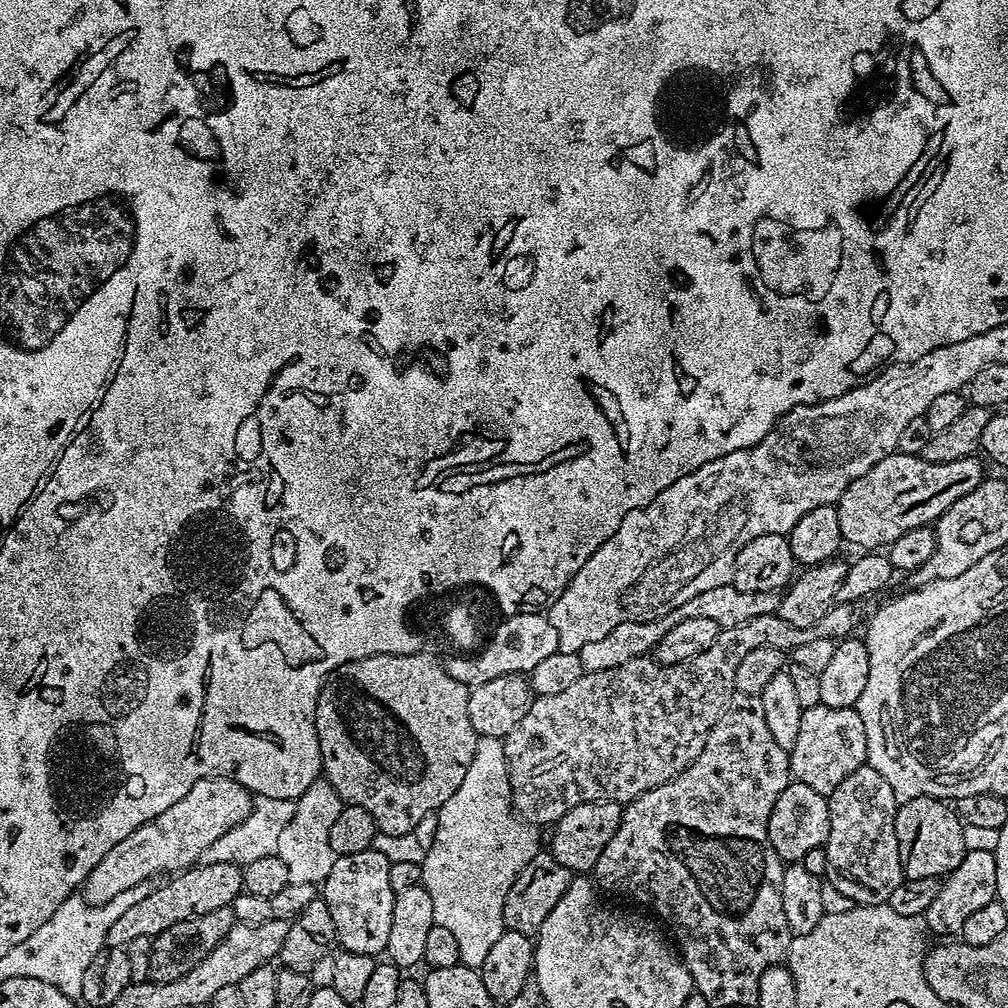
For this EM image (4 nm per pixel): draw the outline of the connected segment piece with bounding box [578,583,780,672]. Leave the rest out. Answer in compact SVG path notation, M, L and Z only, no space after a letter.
M733 584L714 586L714 590L705 590L702 594L694 594L690 602L682 602L682 606L670 608L663 616L655 620L639 620L638 622L622 622L622 626L614 626L610 634L597 638L595 642L586 642L578 653L585 672L610 670L622 666L622 662L639 660L645 654L651 653L663 638L678 622L686 622L686 618L710 618L721 628L733 628L742 622L750 622L750 618L758 618L762 614L776 612L780 606L780 596L776 592L747 592L738 590Z

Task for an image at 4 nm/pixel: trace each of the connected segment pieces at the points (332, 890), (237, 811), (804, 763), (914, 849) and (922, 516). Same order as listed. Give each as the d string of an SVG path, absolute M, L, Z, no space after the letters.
M375 846L358 854L337 856L322 885L322 898L334 918L339 947L346 952L376 958L390 942L390 917L394 915L396 891L390 886L390 861Z
M210 776L194 782L194 786L190 786L189 792L184 797L178 798L174 806L162 810L158 818L138 826L138 830L134 830L130 838L122 838L122 842L118 842L118 846L114 846L114 850L110 850L110 854L106 854L106 858L102 858L98 866L94 866L84 884L82 892L84 899L98 906L107 900L112 900L114 894L125 892L127 888L133 888L136 884L151 881L151 876L156 876L159 872L172 874L177 870L187 869L201 857L212 842L218 841L220 835L226 834L235 824L246 819L251 813L252 803L249 790L242 787L238 781L228 779L227 776Z
M819 703L813 708L806 708L802 714L802 722L798 726L798 738L790 749L788 767L791 779L795 783L811 786L813 790L818 790L818 794L829 797L834 790L838 790L838 782L842 782L842 778L860 768L867 758L866 728L862 726L862 718L856 713L855 708L835 708Z
M919 796L903 801L897 807L896 837L904 875L909 880L921 880L931 876L943 878L956 869L965 852L969 851L970 844L964 841L965 825L957 809L944 803L948 802L939 796Z
M899 450L882 458L862 478L850 482L850 486L836 501L840 539L845 545L857 544L860 550L872 550L881 544L887 545L900 536L901 530L923 528L931 525L943 512L950 510L958 498L970 494L985 479L984 468L976 456L967 456L958 462L926 462L919 454L911 456Z

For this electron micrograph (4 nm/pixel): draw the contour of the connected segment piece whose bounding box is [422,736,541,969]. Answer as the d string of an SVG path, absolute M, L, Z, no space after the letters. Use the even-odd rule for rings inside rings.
M498 736L479 737L476 742L476 749L474 750L474 762L470 762L470 770L466 770L466 778L462 778L462 786L458 786L458 790L454 790L454 794L450 794L450 798L446 798L446 802L440 807L440 811L437 812L438 830L434 837L434 844L424 853L422 883L430 894L430 902L434 902L436 924L450 930L451 937L457 943L458 954L460 955L459 963L466 964L469 968L479 969L480 964L486 962L486 954L490 954L490 949L494 947L494 942L498 942L498 938L502 938L502 934L506 931L504 927L504 915L502 914L502 906L506 902L506 894L510 890L510 886L514 882L516 875L541 851L540 836L536 833L539 831L533 825L520 819L510 803L510 795L508 763L506 762L506 754L504 753L503 739Z

